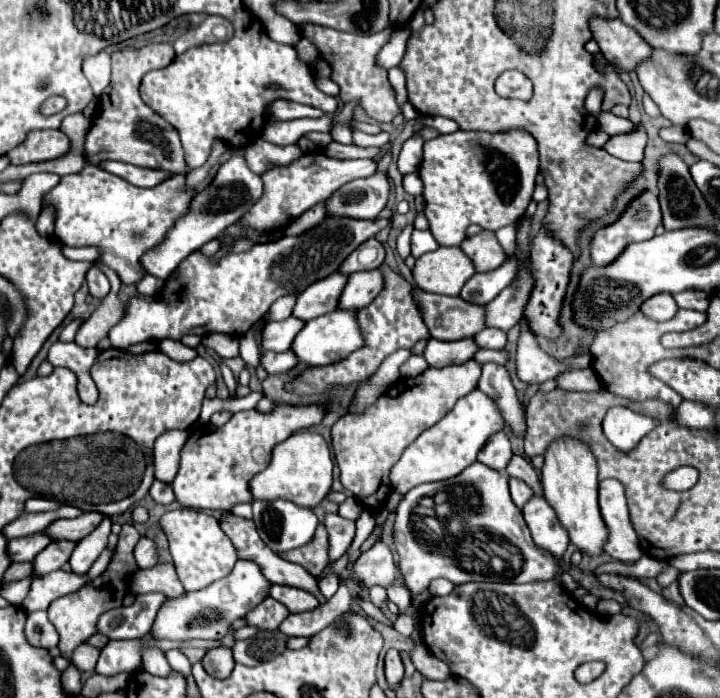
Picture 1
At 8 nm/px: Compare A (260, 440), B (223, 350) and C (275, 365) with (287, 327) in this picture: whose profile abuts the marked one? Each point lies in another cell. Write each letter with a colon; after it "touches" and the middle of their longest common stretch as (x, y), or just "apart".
A: apart
B: apart
C: touches (276, 352)

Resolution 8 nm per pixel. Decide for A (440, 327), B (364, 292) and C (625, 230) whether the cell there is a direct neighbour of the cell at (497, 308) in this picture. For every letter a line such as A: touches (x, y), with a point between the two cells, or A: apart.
A: touches (484, 316)
B: apart
C: apart

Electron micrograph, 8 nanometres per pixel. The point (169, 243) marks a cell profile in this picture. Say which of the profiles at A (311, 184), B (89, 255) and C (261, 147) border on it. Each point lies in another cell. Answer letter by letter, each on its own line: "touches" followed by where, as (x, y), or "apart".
A: touches (250, 207)
B: apart
C: touches (248, 165)

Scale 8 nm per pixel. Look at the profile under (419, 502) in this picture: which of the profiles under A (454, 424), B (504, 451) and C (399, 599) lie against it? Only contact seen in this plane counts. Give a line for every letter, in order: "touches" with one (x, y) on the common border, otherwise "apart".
A: touches (440, 481)
B: touches (490, 466)
C: touches (405, 583)

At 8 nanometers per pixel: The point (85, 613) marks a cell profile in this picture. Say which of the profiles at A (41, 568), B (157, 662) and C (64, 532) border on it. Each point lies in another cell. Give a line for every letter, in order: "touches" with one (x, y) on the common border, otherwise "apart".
A: apart
B: apart
C: apart

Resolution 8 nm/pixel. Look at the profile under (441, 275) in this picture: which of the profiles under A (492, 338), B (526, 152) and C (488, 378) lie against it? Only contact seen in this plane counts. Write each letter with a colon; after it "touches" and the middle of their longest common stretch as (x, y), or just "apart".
A: apart
B: touches (449, 246)
C: apart

